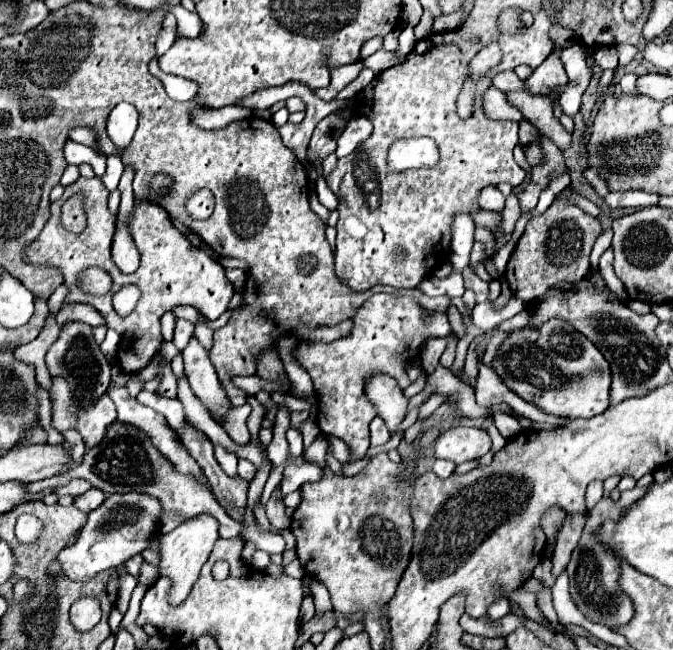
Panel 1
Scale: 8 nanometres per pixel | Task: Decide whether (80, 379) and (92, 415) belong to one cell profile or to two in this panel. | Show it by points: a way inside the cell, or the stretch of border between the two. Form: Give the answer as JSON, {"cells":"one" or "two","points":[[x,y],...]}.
{"cells":"two","points":[[52,375],[63,375],[63,378],[70,382],[72,393],[76,397],[79,406],[90,406],[100,395],[106,393]]}

